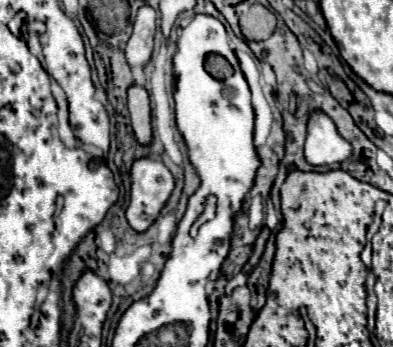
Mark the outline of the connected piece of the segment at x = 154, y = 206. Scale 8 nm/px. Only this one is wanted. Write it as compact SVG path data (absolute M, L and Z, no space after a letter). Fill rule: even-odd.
M150 158L134 160L130 168L130 204L126 208L130 226L144 232L158 218L172 188L174 178L162 162Z

